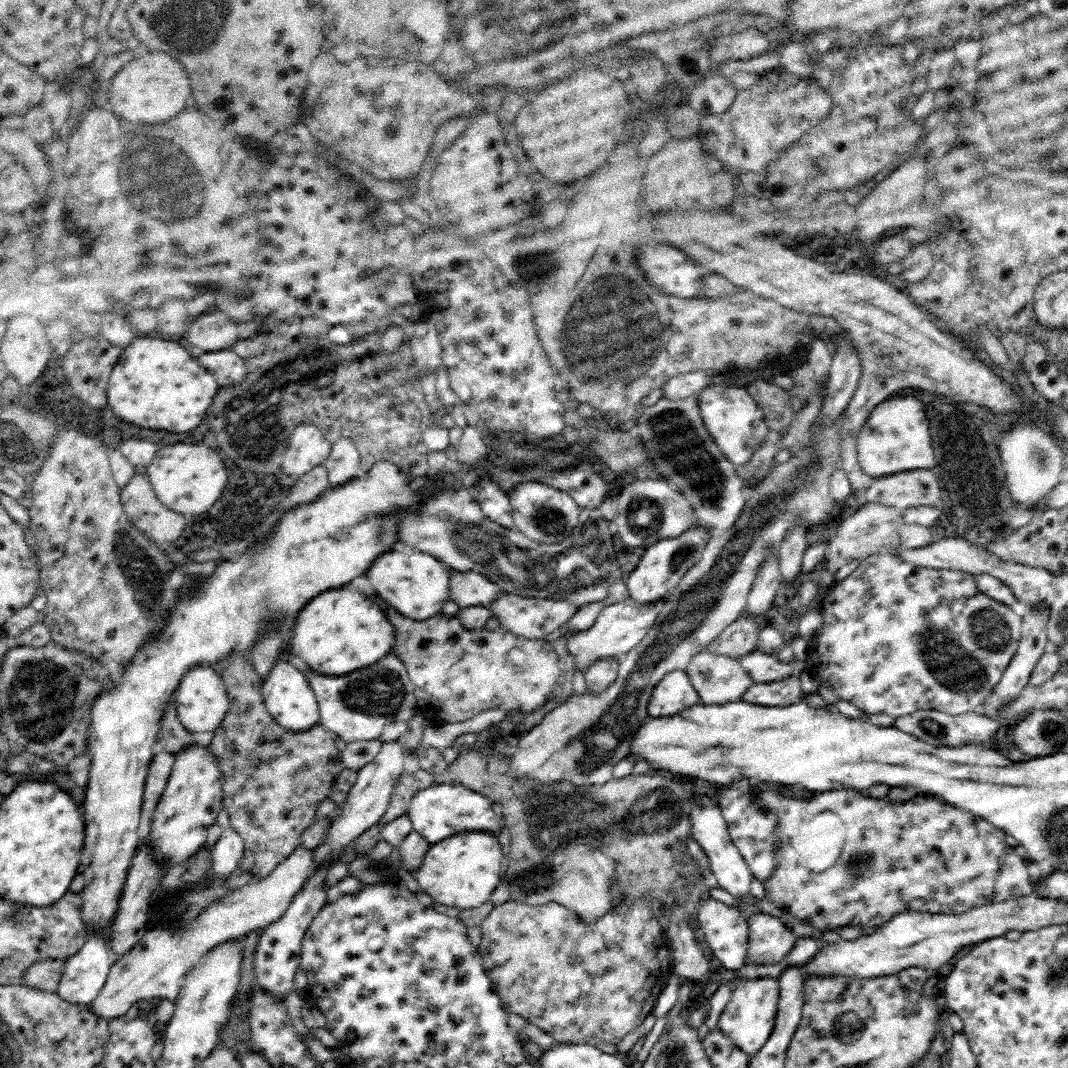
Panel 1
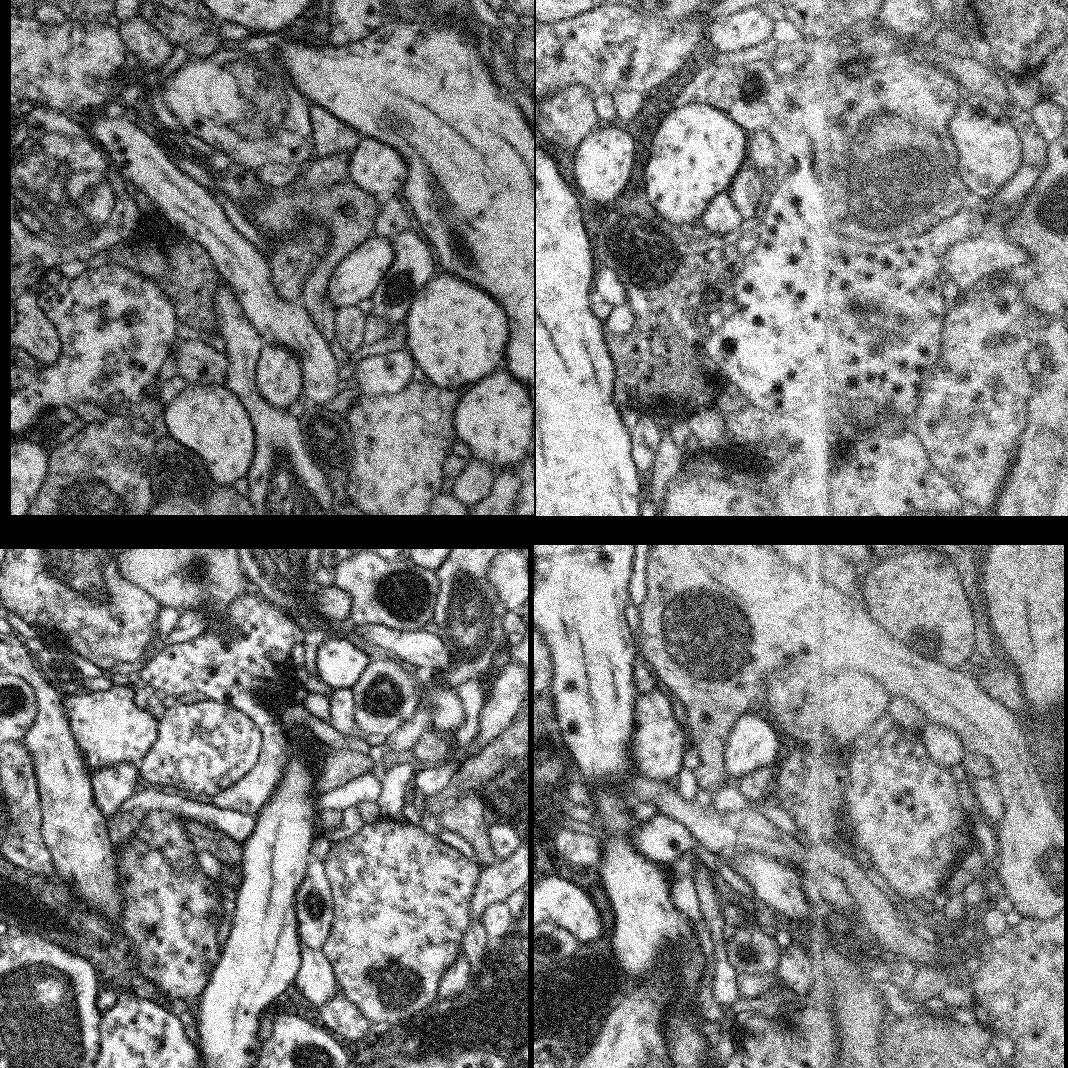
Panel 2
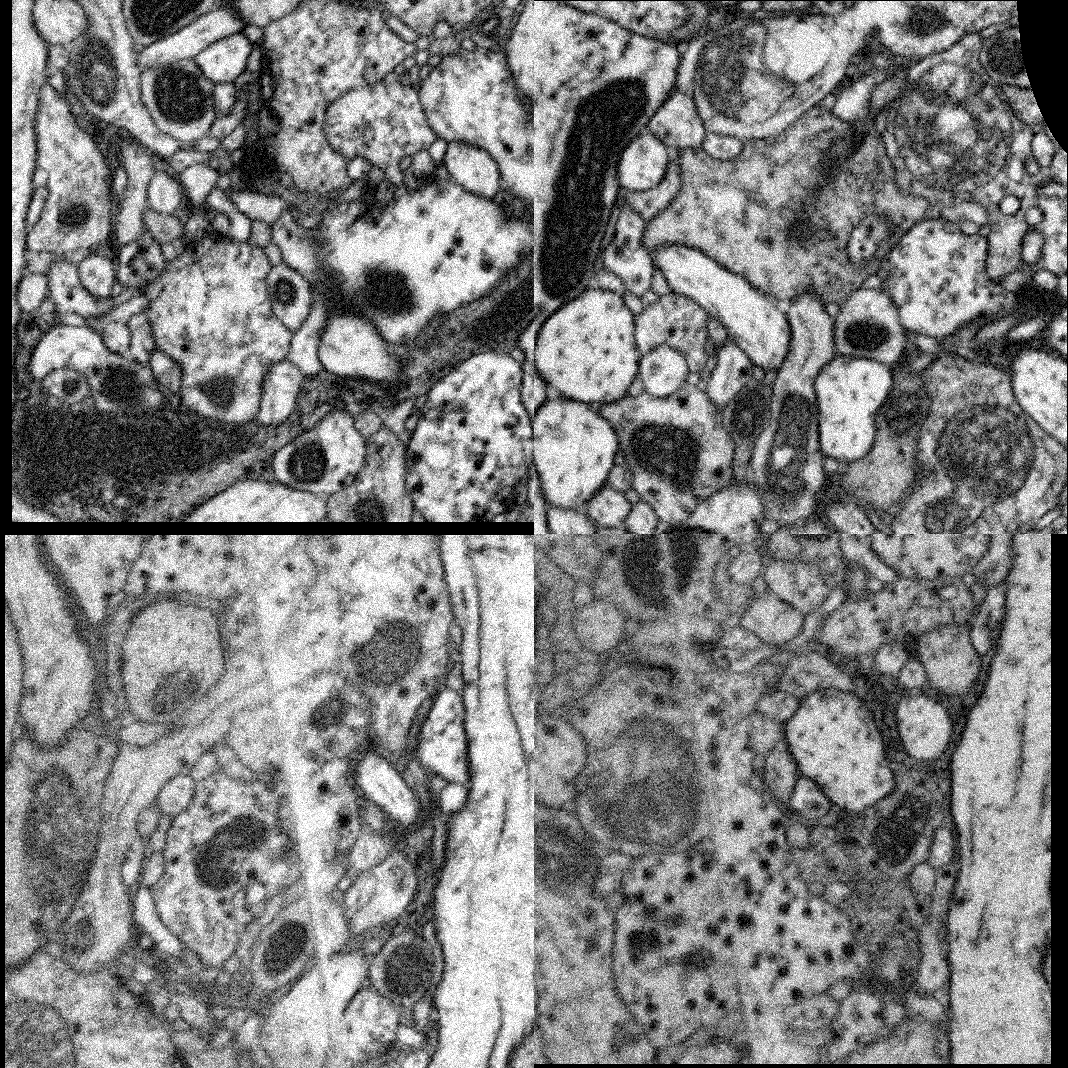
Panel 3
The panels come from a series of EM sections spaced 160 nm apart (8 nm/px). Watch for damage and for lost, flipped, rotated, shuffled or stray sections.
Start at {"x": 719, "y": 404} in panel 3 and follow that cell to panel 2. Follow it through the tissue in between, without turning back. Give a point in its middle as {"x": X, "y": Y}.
{"x": 193, "y": 210}

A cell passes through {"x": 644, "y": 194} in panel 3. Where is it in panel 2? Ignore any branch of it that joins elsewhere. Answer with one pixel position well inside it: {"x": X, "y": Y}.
{"x": 392, "y": 220}

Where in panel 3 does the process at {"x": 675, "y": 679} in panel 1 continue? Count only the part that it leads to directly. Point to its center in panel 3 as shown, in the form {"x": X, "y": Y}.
{"x": 222, "y": 62}

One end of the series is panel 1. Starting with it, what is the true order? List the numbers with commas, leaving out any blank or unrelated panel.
1, 2, 3

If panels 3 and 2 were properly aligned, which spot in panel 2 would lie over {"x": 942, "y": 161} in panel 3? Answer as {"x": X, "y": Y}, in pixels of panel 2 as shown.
{"x": 75, "y": 219}

